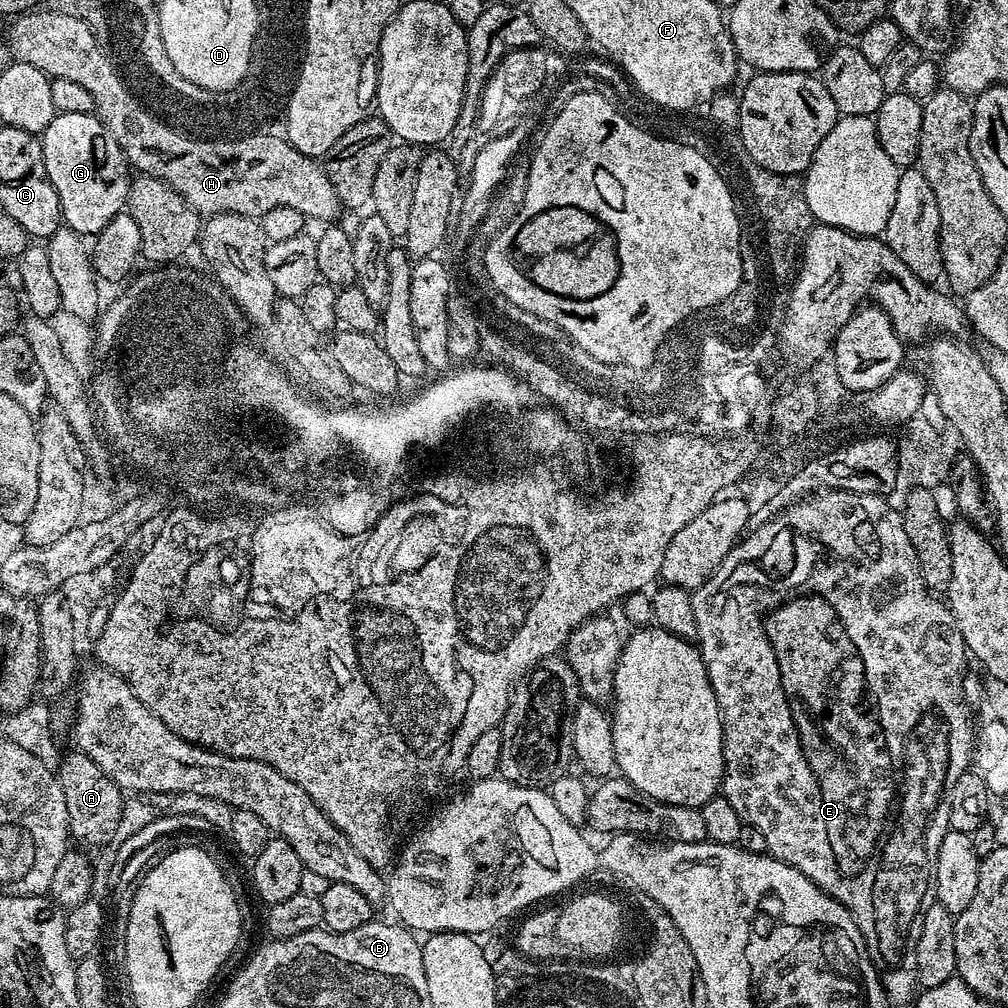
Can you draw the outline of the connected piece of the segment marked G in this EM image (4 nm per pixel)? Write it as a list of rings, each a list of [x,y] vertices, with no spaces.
[[[59,113],[50,122],[50,126],[42,134],[44,146],[44,169],[48,180],[54,186],[60,203],[60,215],[67,227],[80,233],[81,237],[92,238],[101,232],[118,213],[125,211],[128,202],[128,186],[130,183],[130,165],[124,159],[124,151],[108,132],[103,120],[92,114]]]

